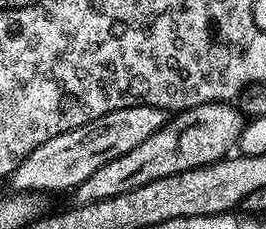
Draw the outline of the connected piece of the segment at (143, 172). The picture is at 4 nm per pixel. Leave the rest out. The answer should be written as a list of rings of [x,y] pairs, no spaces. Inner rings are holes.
[[[210,102],[180,111],[153,136],[133,148],[132,152],[108,164],[101,164],[101,168],[97,168],[89,180],[74,188],[74,201],[82,204],[105,200],[109,196],[121,196],[121,192],[133,192],[133,188],[161,180],[161,176],[173,176],[193,168],[209,166],[226,157],[238,145],[246,123],[246,117],[232,103]]]

